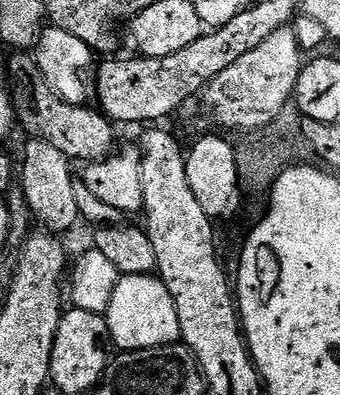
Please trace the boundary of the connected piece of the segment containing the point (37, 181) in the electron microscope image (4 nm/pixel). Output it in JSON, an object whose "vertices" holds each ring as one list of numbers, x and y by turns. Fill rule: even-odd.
{"vertices":[[28,138,23,147,23,167,21,163,21,175,23,171,23,184,21,190,27,198,27,204,32,216,39,219,44,228,52,233,64,233,76,222,80,222,81,216,77,209,77,196,73,193,73,185,77,182,76,176,71,176,72,160,68,159,61,149,53,149,40,139]]}

